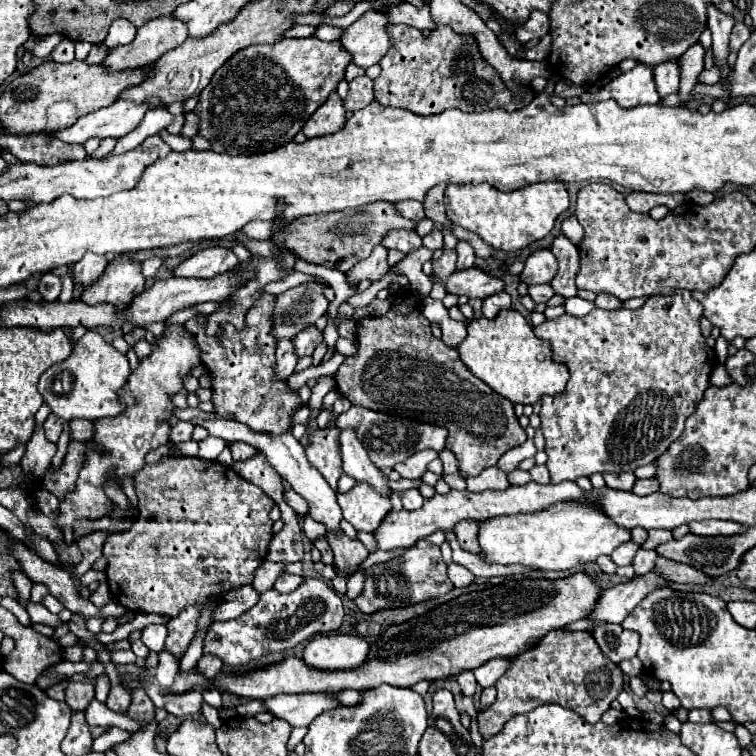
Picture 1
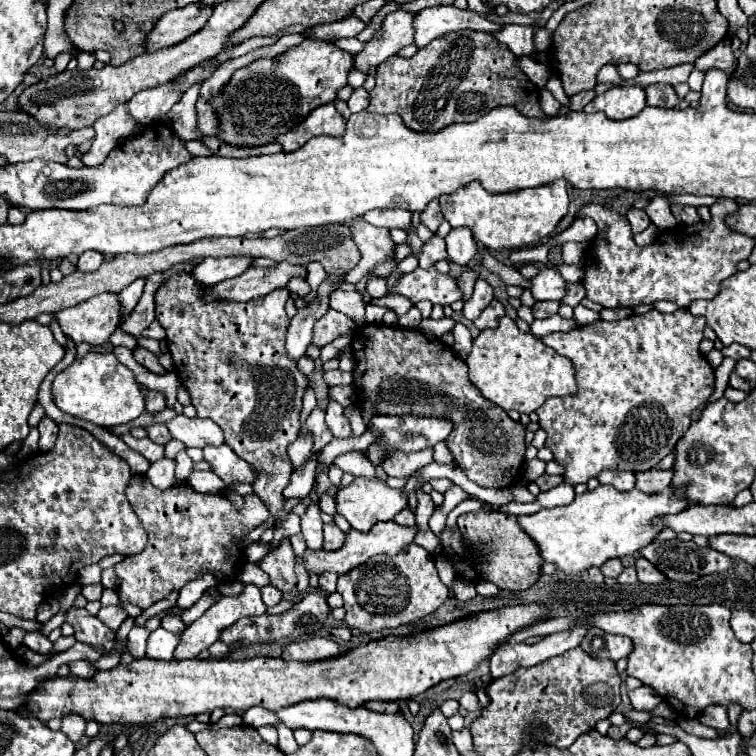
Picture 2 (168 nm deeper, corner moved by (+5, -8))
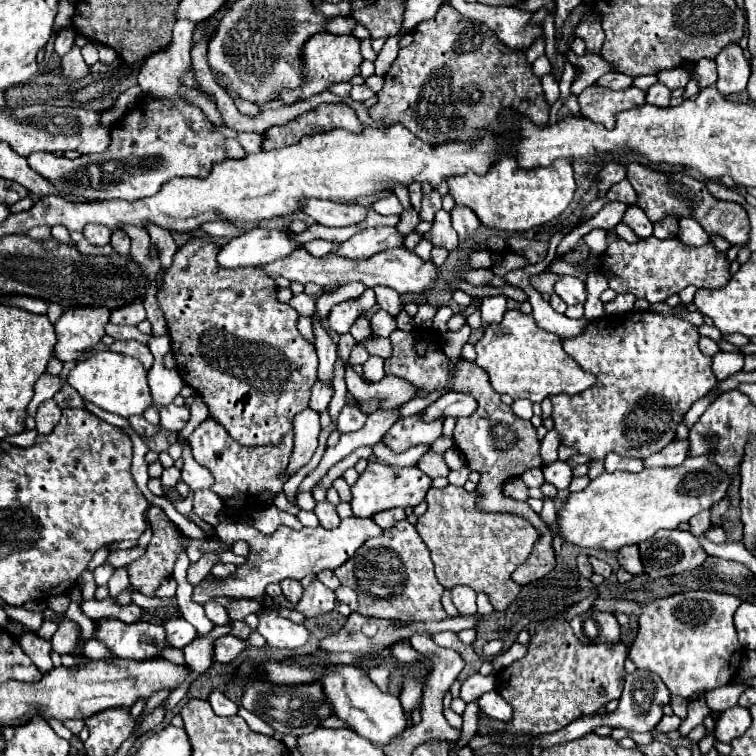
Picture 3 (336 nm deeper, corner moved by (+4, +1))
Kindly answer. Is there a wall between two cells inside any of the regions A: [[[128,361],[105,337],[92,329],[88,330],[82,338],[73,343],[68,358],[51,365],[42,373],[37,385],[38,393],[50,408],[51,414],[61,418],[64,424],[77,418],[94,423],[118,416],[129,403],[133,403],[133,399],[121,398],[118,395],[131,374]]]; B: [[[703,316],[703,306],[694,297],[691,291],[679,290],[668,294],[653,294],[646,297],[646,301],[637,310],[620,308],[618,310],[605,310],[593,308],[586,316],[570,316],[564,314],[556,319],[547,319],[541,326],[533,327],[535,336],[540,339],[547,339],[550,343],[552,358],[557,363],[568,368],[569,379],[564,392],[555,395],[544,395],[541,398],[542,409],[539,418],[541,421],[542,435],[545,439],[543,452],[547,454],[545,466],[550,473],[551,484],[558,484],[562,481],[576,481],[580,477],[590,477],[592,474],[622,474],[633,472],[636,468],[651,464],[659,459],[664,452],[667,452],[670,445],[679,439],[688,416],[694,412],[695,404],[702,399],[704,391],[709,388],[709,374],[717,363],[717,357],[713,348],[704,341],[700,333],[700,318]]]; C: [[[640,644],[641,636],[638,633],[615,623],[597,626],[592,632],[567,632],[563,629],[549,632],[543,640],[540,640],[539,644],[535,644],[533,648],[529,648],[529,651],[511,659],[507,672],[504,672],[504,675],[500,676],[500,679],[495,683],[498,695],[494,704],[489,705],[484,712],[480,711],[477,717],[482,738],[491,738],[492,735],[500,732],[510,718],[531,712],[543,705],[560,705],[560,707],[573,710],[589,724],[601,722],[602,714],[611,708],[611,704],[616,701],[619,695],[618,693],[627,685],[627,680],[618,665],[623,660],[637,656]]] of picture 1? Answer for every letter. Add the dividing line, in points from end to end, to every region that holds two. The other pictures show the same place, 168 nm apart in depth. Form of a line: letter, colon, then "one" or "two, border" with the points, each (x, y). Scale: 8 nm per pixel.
A: one
B: one
C: two, border (591, 632), (599, 650), (617, 665)

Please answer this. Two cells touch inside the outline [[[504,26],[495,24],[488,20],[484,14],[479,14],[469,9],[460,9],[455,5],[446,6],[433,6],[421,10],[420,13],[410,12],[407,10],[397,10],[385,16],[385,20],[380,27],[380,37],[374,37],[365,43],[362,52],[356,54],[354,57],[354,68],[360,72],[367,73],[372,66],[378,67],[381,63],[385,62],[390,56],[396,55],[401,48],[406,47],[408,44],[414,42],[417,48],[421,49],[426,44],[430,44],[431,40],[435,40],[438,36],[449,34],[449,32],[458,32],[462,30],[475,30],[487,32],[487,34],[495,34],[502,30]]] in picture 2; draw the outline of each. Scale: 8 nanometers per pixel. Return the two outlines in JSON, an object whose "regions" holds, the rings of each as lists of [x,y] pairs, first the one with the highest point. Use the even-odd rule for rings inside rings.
{"regions":[[[[455,5],[425,8],[414,19],[414,44],[421,49],[438,36],[462,30],[475,30],[495,34],[504,26],[488,20],[484,14]]],[[[397,10],[385,16],[380,27],[380,37],[365,43],[362,52],[354,57],[354,68],[367,73],[372,66],[378,67],[390,56],[396,55],[401,48],[414,42],[414,19],[417,12]]]]}

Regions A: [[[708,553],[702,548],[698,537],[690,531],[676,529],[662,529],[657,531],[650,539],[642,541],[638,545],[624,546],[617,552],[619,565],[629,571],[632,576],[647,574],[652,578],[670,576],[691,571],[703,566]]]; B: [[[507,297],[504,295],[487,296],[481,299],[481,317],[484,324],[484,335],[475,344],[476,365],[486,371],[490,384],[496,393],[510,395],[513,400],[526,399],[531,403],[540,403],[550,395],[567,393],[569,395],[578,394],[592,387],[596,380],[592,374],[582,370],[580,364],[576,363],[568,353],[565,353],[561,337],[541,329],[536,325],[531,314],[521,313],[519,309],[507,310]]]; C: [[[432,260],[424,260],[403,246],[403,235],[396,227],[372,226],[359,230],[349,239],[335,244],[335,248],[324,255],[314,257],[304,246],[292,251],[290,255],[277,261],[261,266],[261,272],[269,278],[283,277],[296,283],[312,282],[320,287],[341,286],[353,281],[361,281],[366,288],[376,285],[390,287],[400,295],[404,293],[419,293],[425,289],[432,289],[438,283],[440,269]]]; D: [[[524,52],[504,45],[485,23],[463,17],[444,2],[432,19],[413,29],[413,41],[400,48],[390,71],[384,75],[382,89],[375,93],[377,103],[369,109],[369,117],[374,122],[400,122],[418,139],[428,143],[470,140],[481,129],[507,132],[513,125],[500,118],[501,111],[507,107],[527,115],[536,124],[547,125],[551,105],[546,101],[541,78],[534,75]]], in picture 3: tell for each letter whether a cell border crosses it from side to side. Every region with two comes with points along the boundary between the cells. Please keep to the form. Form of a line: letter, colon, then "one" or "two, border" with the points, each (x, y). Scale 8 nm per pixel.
A: two, border (638, 545), (641, 559), (645, 573)
B: two, border (506, 309), (498, 323), (491, 323), (486, 326)
C: two, border (402, 246), (380, 250), (370, 257), (355, 261), (340, 257), (331, 252)
D: one

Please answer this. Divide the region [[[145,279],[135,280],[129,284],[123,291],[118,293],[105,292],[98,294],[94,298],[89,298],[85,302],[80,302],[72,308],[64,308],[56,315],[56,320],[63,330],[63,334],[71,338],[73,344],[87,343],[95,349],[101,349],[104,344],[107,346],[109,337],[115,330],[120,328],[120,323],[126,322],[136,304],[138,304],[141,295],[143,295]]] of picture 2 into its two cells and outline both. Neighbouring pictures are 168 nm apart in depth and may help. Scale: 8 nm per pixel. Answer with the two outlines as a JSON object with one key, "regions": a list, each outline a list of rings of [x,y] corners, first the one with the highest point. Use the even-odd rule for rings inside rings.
{"regions":[[[[145,279],[135,280],[134,283],[129,284],[123,291],[118,292],[120,300],[120,323],[126,322],[136,304],[138,304],[141,295],[143,295],[145,286]]],[[[105,292],[72,308],[64,308],[56,315],[56,320],[73,344],[85,342],[101,349],[101,344],[107,346],[109,337],[120,328],[118,293]]]]}

